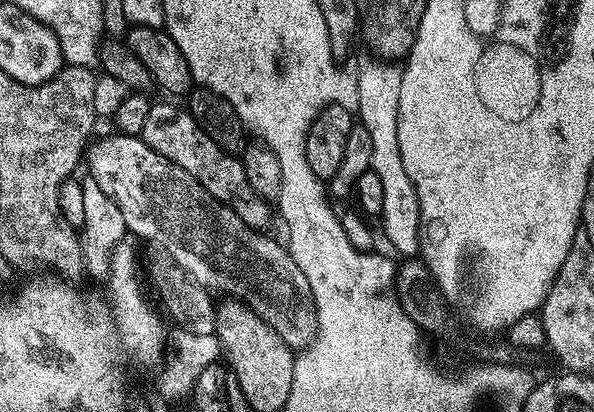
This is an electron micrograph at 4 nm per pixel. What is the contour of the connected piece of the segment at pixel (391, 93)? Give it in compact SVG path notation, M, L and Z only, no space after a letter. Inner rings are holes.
M389 59L372 60L363 62L355 69L359 91L359 103L355 106L355 113L367 135L371 135L371 169L379 175L379 180L383 183L383 209L379 222L385 228L386 239L393 244L392 252L402 253L402 258L413 259L423 249L423 226L419 195L403 167L403 158L399 155L397 116L402 66Z

